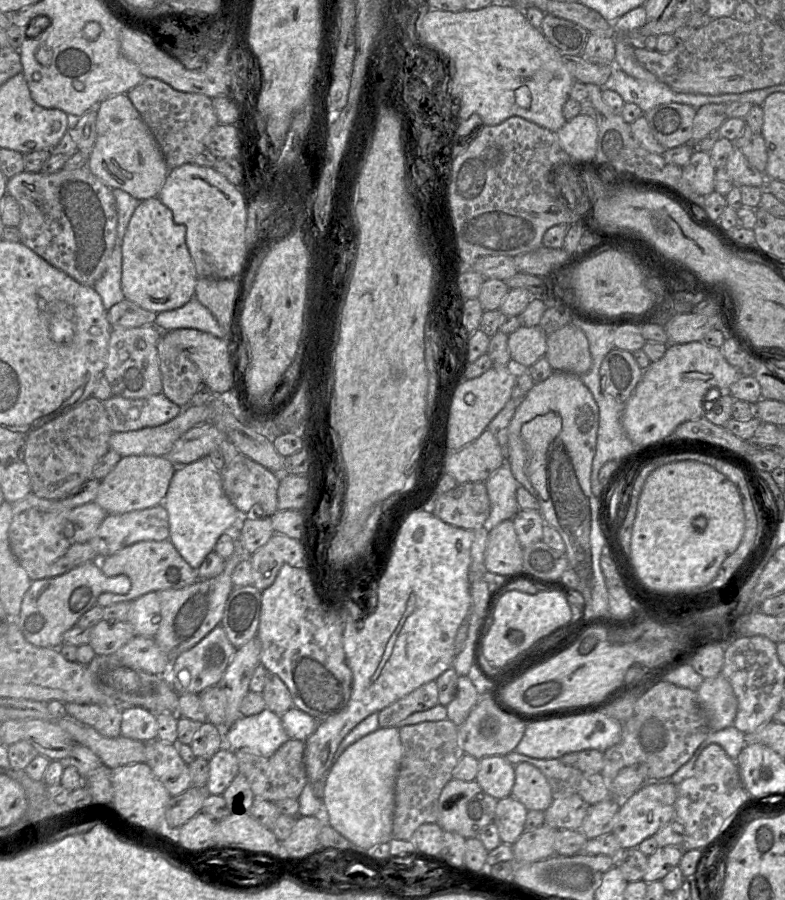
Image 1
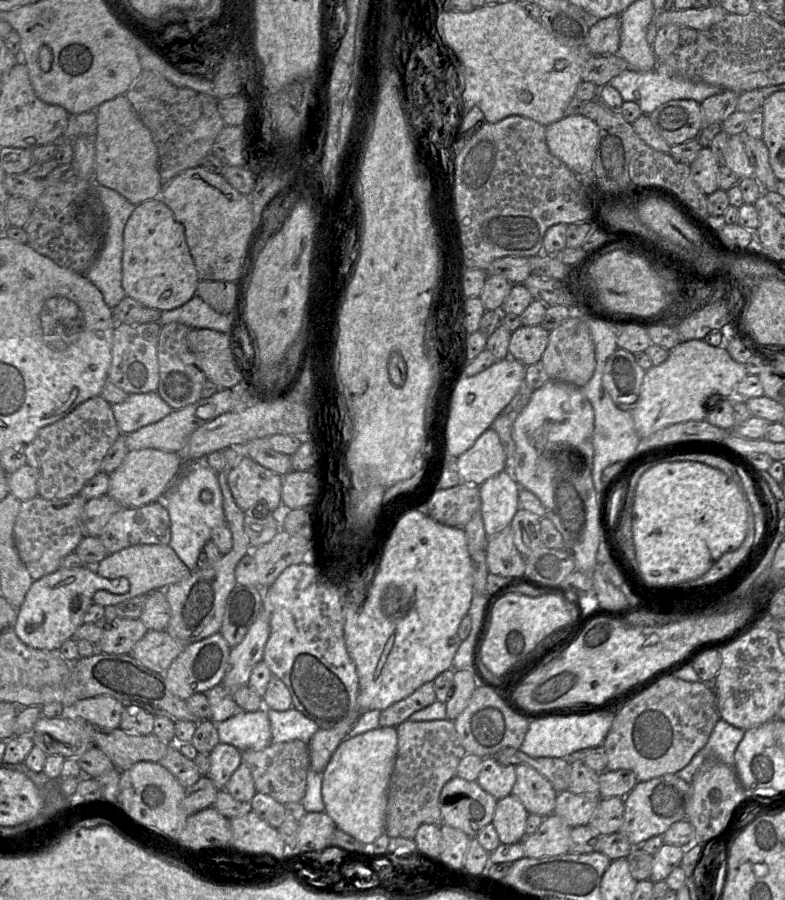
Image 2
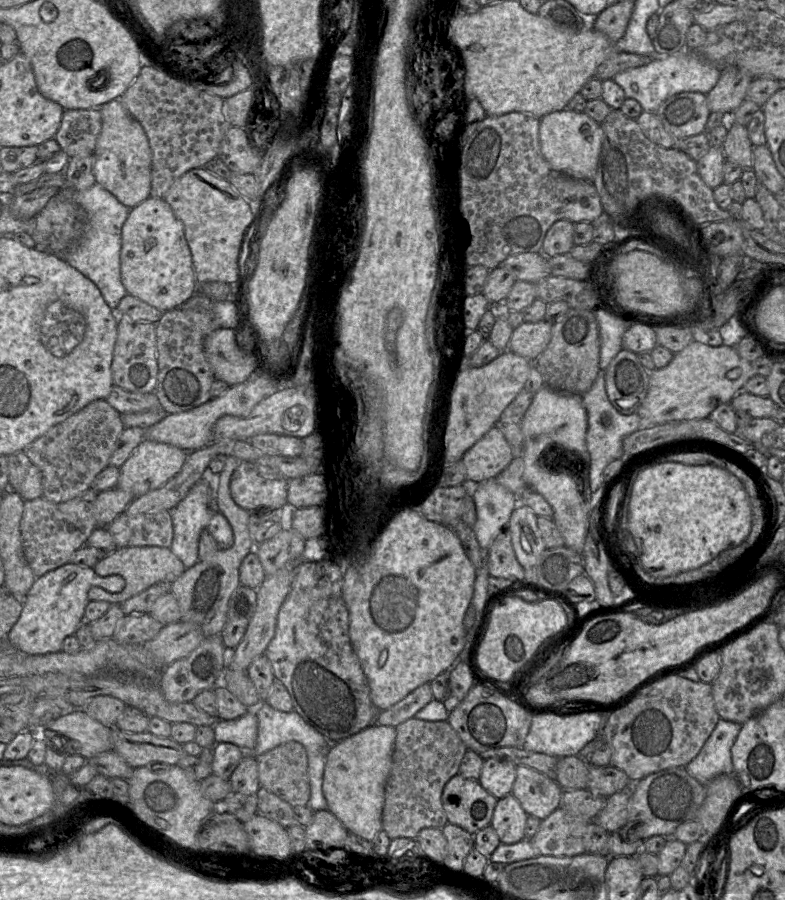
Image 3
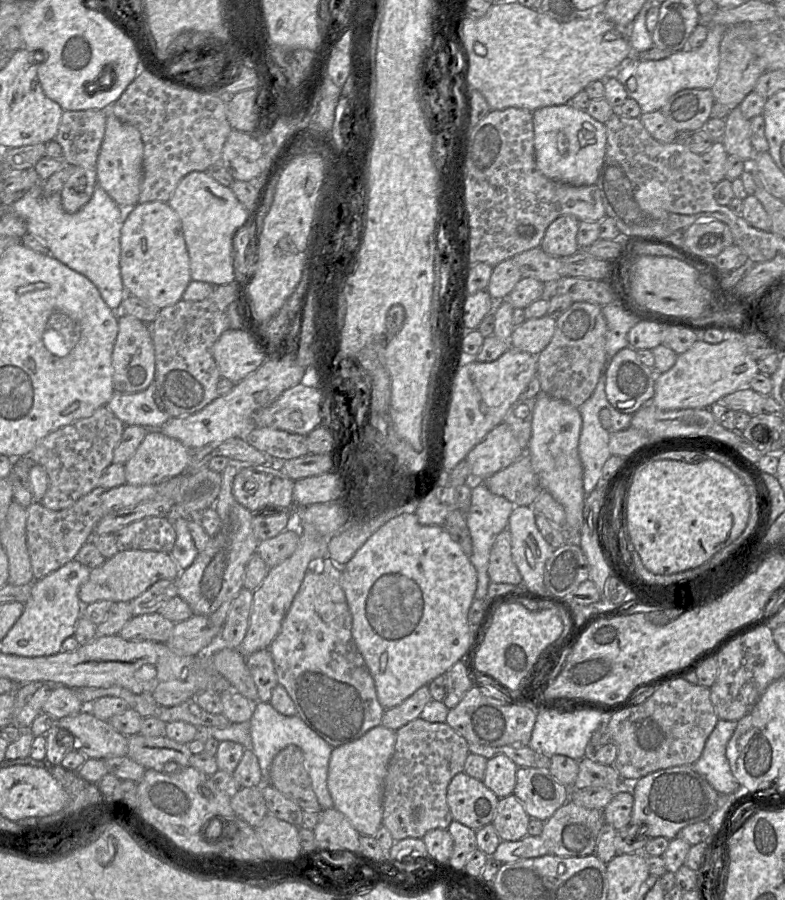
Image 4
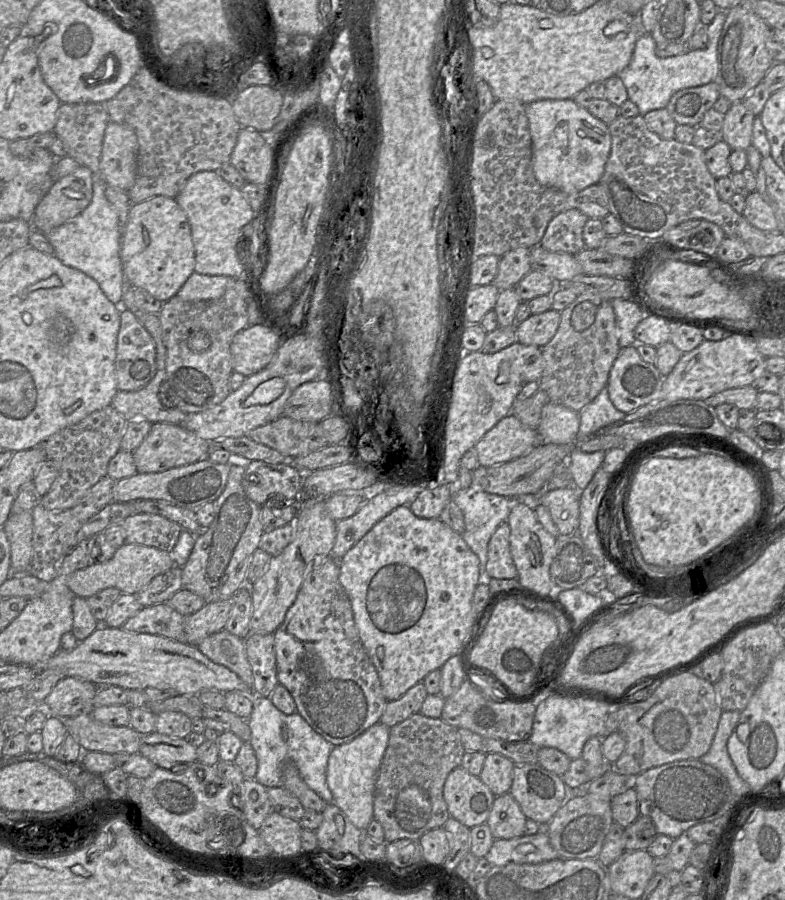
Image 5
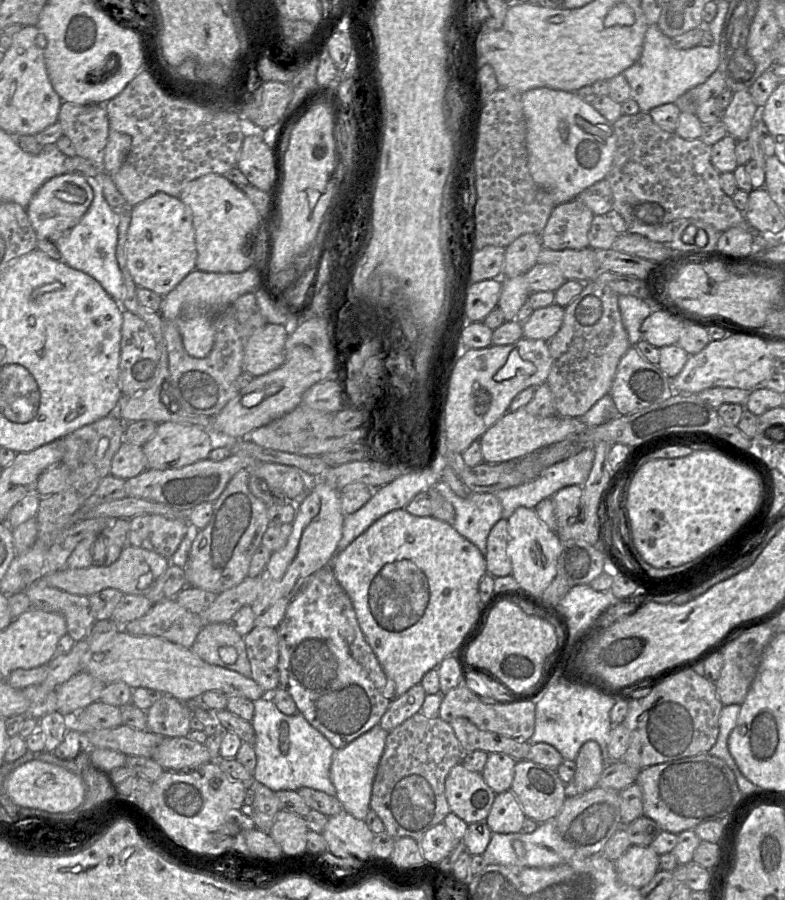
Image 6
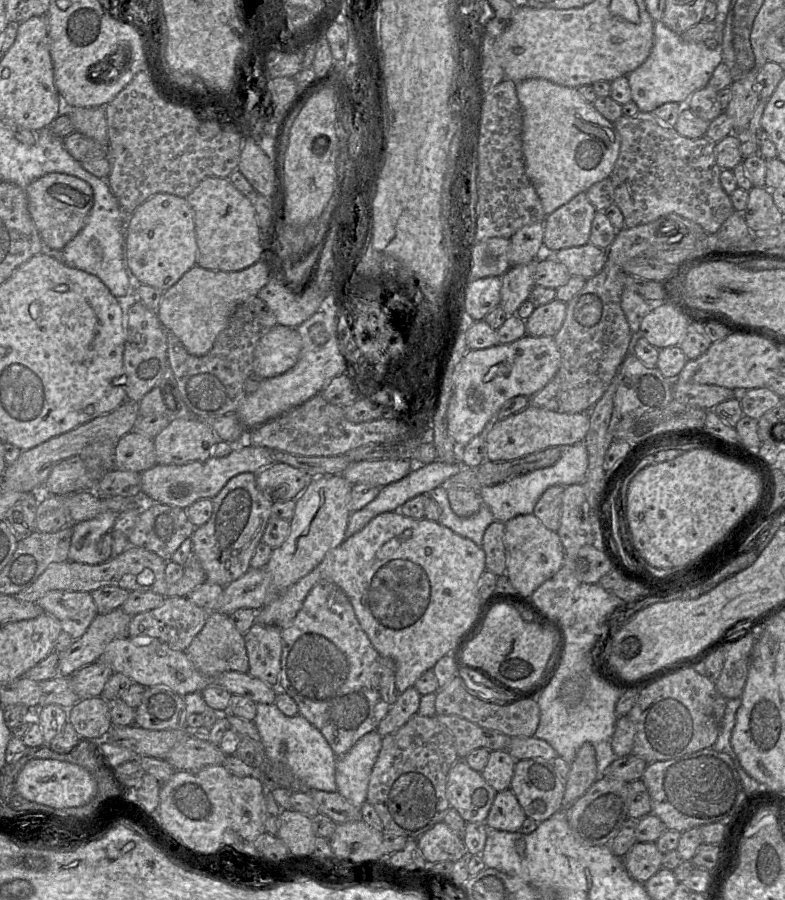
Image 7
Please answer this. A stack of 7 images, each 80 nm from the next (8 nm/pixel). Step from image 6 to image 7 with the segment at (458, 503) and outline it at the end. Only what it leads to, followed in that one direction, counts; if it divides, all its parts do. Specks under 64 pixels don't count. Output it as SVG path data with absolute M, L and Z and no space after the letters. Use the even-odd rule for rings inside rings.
M438 486L434 488L431 490L430 496L437 502L441 510L438 523L482 547L484 532L495 521L491 510L483 501L476 514L462 518L452 511L445 487Z

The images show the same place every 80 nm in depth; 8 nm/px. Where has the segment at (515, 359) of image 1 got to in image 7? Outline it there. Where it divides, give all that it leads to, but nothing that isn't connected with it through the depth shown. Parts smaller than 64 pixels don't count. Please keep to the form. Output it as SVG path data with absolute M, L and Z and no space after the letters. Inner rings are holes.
M557 298L536 307L531 316L525 320L527 335L554 337L563 325L566 312L567 303Z

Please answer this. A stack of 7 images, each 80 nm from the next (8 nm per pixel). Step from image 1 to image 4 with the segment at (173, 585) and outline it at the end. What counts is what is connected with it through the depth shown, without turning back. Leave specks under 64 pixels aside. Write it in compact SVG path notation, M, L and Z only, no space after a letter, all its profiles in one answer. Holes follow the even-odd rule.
M120 549L113 557L90 571L89 579L82 584L78 597L82 605L99 600L130 602L155 582L163 579L176 580L181 570L170 553L139 549Z

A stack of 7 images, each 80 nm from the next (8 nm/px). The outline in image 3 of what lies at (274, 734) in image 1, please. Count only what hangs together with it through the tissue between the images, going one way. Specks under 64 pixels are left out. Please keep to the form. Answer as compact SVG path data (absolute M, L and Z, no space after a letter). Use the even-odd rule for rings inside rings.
M255 710L234 720L219 720L213 727L215 742L231 743L245 753L253 753L257 741L258 720Z

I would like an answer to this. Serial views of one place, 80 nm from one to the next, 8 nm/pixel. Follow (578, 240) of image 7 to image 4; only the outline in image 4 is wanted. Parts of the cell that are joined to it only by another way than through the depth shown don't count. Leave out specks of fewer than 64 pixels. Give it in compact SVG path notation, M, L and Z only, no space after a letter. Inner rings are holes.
M569 214L556 218L546 229L540 248L554 257L565 257L576 253L579 220Z

